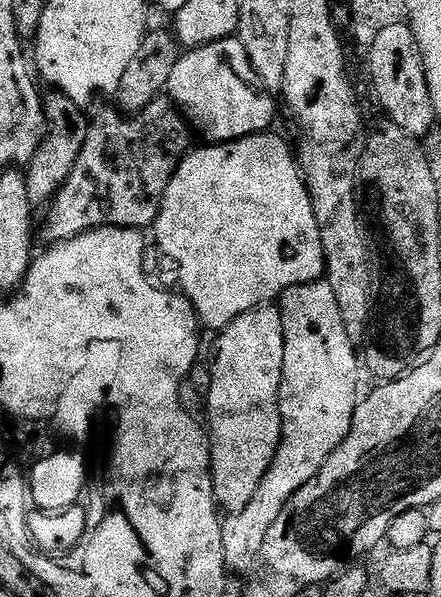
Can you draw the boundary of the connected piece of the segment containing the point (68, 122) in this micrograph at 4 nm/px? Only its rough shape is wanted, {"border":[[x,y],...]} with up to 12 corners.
{"border":[[56,91],[44,94],[45,138],[25,173],[34,207],[67,183],[89,117]]}

